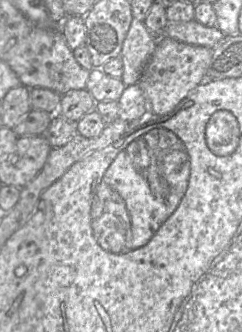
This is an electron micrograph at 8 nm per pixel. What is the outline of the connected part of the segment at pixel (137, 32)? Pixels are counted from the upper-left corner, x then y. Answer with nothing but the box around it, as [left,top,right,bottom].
[120,18,158,86]

